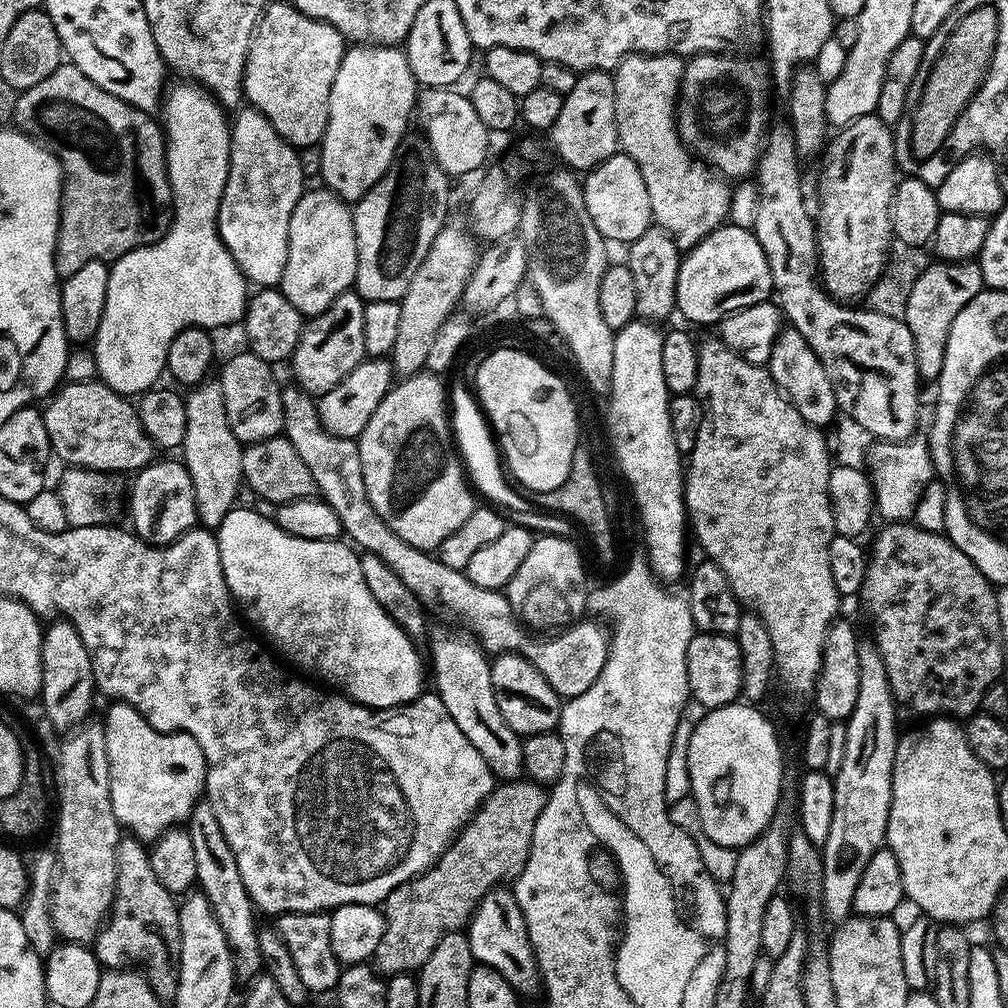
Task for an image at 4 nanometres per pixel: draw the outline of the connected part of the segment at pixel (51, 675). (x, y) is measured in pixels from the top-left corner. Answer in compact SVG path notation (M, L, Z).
M56 618L43 629L42 686L39 699L42 701L50 722L57 730L75 729L85 723L92 712L92 699L98 696L92 656L86 650L78 630L68 620Z

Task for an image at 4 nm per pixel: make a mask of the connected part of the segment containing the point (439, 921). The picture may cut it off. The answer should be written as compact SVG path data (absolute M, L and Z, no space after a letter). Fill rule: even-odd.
M521 778L497 783L492 793L480 803L480 809L457 832L451 846L436 859L436 863L419 876L395 888L382 901L384 933L382 942L378 942L378 950L374 957L376 971L388 976L415 973L426 962L426 958L430 958L434 946L438 946L438 942L445 934L467 929L481 898L491 888L507 885L522 874L530 854L536 820L542 814L547 801L548 792L530 779Z

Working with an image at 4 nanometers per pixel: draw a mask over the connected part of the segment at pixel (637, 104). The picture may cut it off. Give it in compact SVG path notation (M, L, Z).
M663 52L657 56L633 54L627 56L614 70L614 110L620 139L619 151L634 158L638 170L642 170L646 194L650 194L652 219L670 234L670 238L682 250L693 248L698 242L705 240L715 228L721 227L729 219L728 211L732 208L729 181L709 168L703 160L693 156L676 132L676 101L680 94L685 63L685 57L675 56L673 52Z

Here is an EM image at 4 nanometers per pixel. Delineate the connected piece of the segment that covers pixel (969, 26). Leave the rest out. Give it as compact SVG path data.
M985 2L976 10L970 10L970 14L962 16L954 30L950 30L950 38L946 38L946 46L942 46L942 54L938 54L938 62L934 62L930 78L926 78L926 86L918 89L910 112L912 125L908 128L908 144L920 162L926 162L947 145L948 135L958 122L962 110L966 110L980 89L980 83L984 81L988 67L992 64L999 25L1000 15L991 3Z

